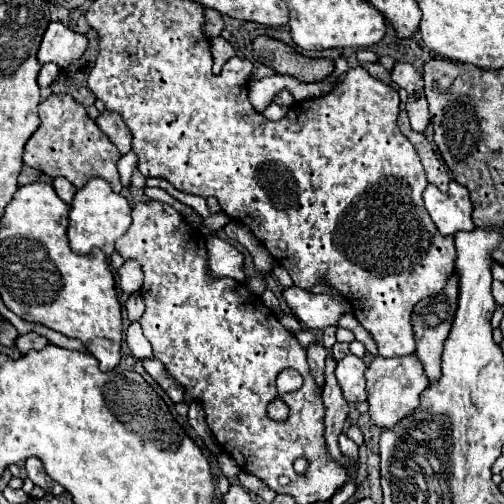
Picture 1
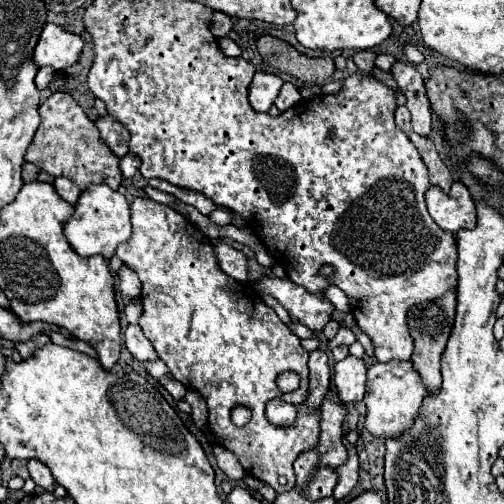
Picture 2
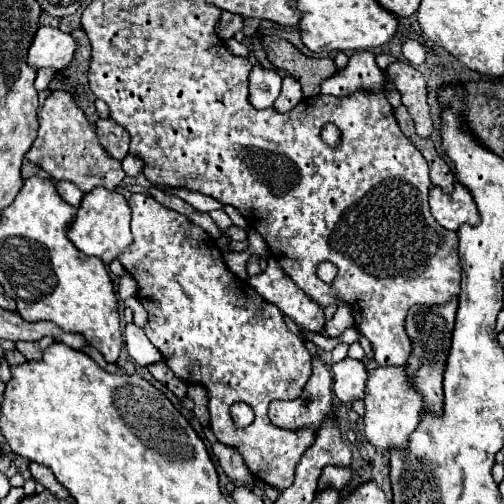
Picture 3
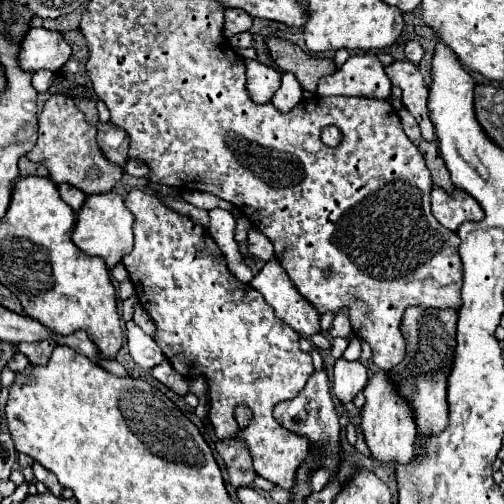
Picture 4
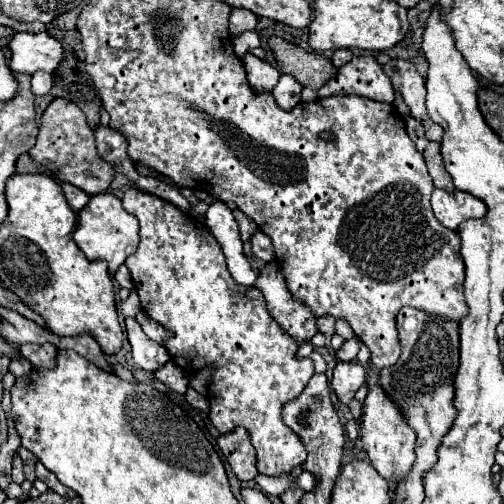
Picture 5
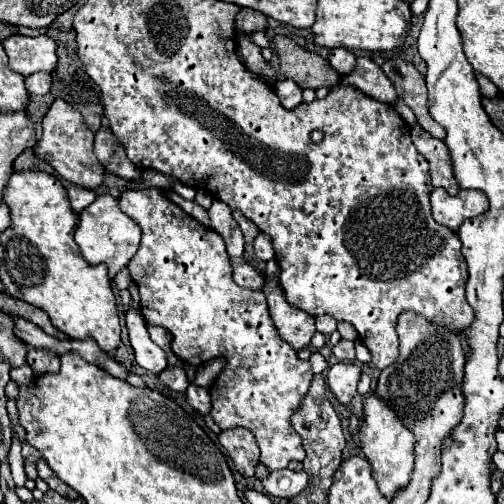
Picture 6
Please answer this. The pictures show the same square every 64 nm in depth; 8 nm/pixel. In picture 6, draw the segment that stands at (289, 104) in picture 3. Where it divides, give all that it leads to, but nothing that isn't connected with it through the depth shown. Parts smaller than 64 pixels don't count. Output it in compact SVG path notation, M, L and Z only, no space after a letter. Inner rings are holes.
M280 78L276 84L274 84L274 92L276 96L280 98L282 106L284 108L296 108L300 102L302 102L302 88L294 82L294 80L288 80L288 78Z

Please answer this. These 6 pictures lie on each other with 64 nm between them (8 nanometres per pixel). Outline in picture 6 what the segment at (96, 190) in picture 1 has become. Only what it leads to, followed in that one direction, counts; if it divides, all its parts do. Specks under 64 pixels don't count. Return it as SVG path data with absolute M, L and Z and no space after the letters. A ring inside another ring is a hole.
M102 194L96 196L96 200L84 212L78 214L78 230L74 234L74 240L80 246L82 256L90 264L104 262L108 266L110 278L114 278L116 272L122 270L136 254L140 246L140 226L120 210L116 198L112 198L110 194Z

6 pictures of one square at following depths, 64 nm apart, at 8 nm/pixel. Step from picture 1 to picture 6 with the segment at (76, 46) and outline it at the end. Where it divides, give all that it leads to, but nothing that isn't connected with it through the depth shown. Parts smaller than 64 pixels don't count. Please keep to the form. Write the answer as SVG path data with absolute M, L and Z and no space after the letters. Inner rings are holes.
M14 34L10 38L4 40L4 50L10 58L10 68L22 76L30 76L34 72L52 72L56 68L58 56L56 56L56 42L48 36L22 36L22 34Z

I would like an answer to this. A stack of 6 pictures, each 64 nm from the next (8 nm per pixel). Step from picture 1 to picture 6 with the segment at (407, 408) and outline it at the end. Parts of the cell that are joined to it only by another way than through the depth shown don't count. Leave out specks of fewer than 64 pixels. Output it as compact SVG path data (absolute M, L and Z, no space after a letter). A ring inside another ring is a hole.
M372 394L364 400L364 416L360 422L360 444L362 450L368 458L368 462L372 464L374 470L374 478L378 482L378 488L384 496L392 496L396 490L400 490L402 486L408 484L412 468L414 468L414 442L416 438L412 436L412 432L408 428L404 428L402 420L392 412L392 408L388 408L388 404L384 404L380 400L380 396Z

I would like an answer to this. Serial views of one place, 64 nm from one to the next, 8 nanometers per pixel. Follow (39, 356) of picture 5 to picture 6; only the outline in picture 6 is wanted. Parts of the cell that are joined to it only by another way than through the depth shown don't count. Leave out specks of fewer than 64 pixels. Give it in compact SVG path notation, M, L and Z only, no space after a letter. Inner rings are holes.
M28 346L28 356L26 356L30 368L34 374L46 374L46 372L58 372L60 368L60 358L52 350L38 350Z

